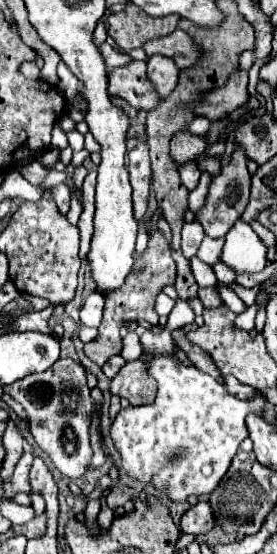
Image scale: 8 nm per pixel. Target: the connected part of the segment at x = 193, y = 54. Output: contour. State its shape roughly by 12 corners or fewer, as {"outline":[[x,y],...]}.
{"outline":[[183,30],[149,40],[143,50],[175,60],[183,70],[203,58],[203,50]]}

